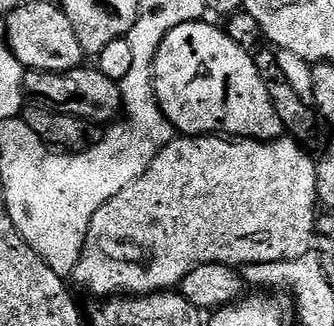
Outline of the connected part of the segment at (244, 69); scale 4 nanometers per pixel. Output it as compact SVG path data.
M208 20L199 22L187 22L186 24L178 24L178 28L174 28L168 33L158 48L158 56L154 60L154 88L156 89L156 99L162 112L166 116L166 120L172 125L173 131L179 132L184 136L231 136L233 139L255 138L257 140L271 140L279 138L285 133L282 120L278 120L278 112L274 112L274 104L270 104L270 92L266 92L266 84L262 80L262 76L256 67L255 57L249 51L244 50L238 44L234 44L234 40L230 40L227 29L211 26Z

